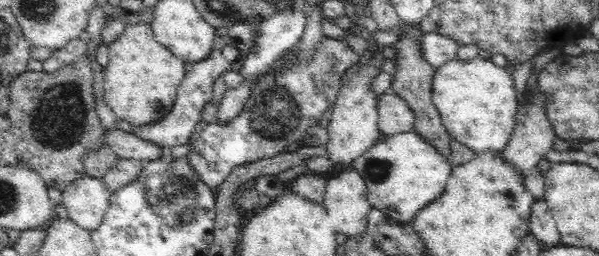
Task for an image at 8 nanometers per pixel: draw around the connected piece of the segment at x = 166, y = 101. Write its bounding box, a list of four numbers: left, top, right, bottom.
[103,23,184,126]

